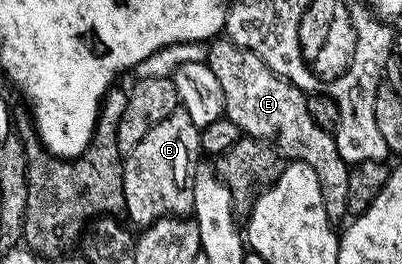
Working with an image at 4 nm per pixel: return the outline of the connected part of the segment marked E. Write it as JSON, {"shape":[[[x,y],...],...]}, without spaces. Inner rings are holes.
{"shape":[[[217,40],[210,45],[207,65],[211,68],[211,72],[215,72],[219,88],[223,88],[224,117],[231,119],[241,129],[242,135],[259,138],[262,142],[272,144],[278,155],[285,157],[286,154],[286,159],[308,164],[315,172],[315,176],[319,176],[319,188],[323,192],[323,204],[327,208],[329,221],[334,224],[340,223],[340,218],[346,217],[347,214],[347,180],[351,166],[341,158],[336,137],[330,131],[319,128],[315,120],[311,120],[311,112],[307,112],[305,91],[277,75],[255,52],[245,50],[242,46],[235,46],[228,40]]]}

